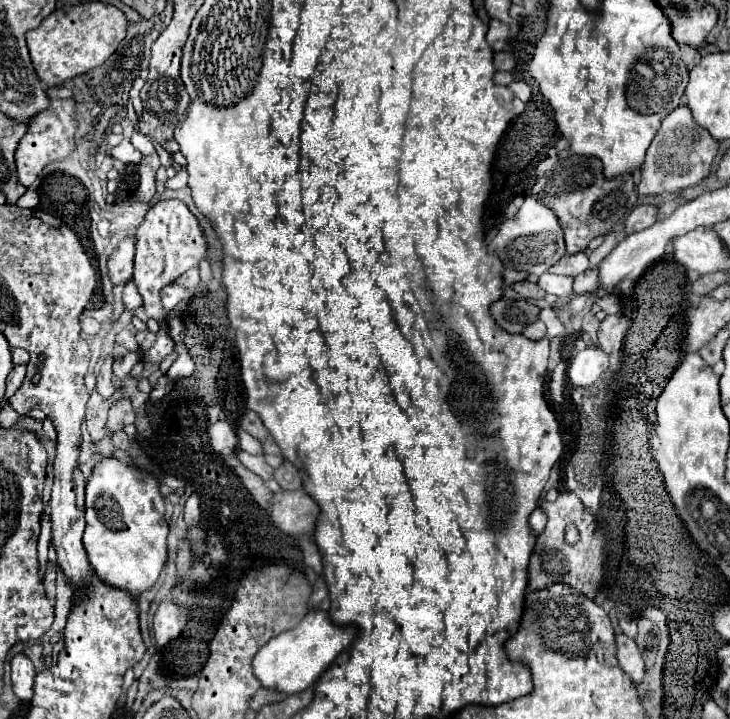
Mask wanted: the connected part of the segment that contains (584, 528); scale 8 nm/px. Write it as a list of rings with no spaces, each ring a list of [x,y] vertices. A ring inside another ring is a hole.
[[[562,491],[554,503],[542,501],[542,509],[548,515],[548,525],[542,535],[538,535],[532,559],[530,559],[530,581],[528,591],[548,589],[554,583],[564,583],[582,595],[594,599],[602,581],[602,563],[604,563],[604,535],[596,517],[582,505],[576,493]],[[568,523],[576,523],[580,531],[580,541],[572,547],[564,541],[564,527]]]

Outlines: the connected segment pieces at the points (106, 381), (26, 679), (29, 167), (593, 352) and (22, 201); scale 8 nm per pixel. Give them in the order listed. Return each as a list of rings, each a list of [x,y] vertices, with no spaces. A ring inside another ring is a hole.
[[[108,357],[108,359],[104,361],[104,365],[102,365],[100,373],[98,373],[96,391],[98,391],[104,399],[112,397],[112,395],[114,395],[114,391],[116,391],[116,389],[114,389],[114,385],[112,385],[112,357]]]
[[[18,653],[14,655],[10,665],[12,665],[12,685],[14,685],[16,697],[22,703],[30,703],[34,695],[32,687],[34,687],[34,675],[36,675],[32,661],[24,653]]]
[[[52,99],[50,107],[34,117],[30,123],[26,135],[20,139],[20,145],[16,149],[16,165],[18,165],[18,179],[24,187],[30,187],[36,179],[36,175],[52,161],[60,161],[68,157],[76,145],[74,145],[74,131],[76,131],[76,103],[74,99]]]
[[[586,347],[572,357],[568,367],[568,379],[574,387],[594,385],[608,369],[608,355],[600,347]]]
[[[26,189],[26,193],[18,199],[18,207],[26,207],[26,209],[36,209],[38,207],[38,203],[40,203],[40,197],[38,197],[38,193],[36,191],[32,191],[32,189]]]

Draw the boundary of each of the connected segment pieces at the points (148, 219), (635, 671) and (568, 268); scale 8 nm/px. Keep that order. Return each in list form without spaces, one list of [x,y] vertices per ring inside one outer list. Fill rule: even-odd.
[[[178,199],[160,201],[152,205],[136,231],[136,257],[134,257],[134,277],[132,277],[132,281],[138,287],[138,293],[142,295],[142,307],[146,315],[160,323],[160,331],[156,333],[156,343],[146,355],[148,361],[160,363],[174,349],[174,341],[164,329],[164,307],[160,301],[160,291],[168,283],[174,283],[184,271],[196,267],[202,259],[206,259],[206,241],[202,237],[196,217],[188,211],[188,207]]]
[[[618,635],[616,645],[618,645],[620,667],[634,679],[634,683],[642,683],[642,679],[646,675],[646,667],[644,667],[644,659],[642,659],[634,639],[630,639],[626,635]]]
[[[574,253],[574,255],[564,255],[554,265],[554,269],[550,269],[550,273],[556,273],[556,275],[560,275],[560,273],[578,273],[580,275],[588,267],[590,267],[590,263],[588,263],[586,253]]]

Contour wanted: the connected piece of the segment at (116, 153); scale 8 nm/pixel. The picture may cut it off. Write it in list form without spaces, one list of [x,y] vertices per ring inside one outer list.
[[[124,139],[122,143],[118,143],[112,149],[112,157],[120,159],[120,161],[126,161],[126,163],[140,163],[140,159],[142,159],[142,155],[132,147],[130,139]]]

